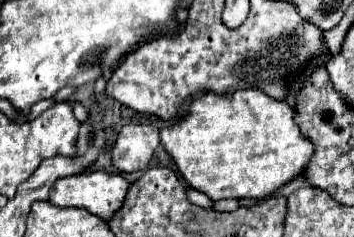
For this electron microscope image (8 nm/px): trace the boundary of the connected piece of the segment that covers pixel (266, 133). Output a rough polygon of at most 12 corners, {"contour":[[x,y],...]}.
{"contour":[[257,89],[205,93],[161,129],[213,201],[265,199],[313,145]]}

